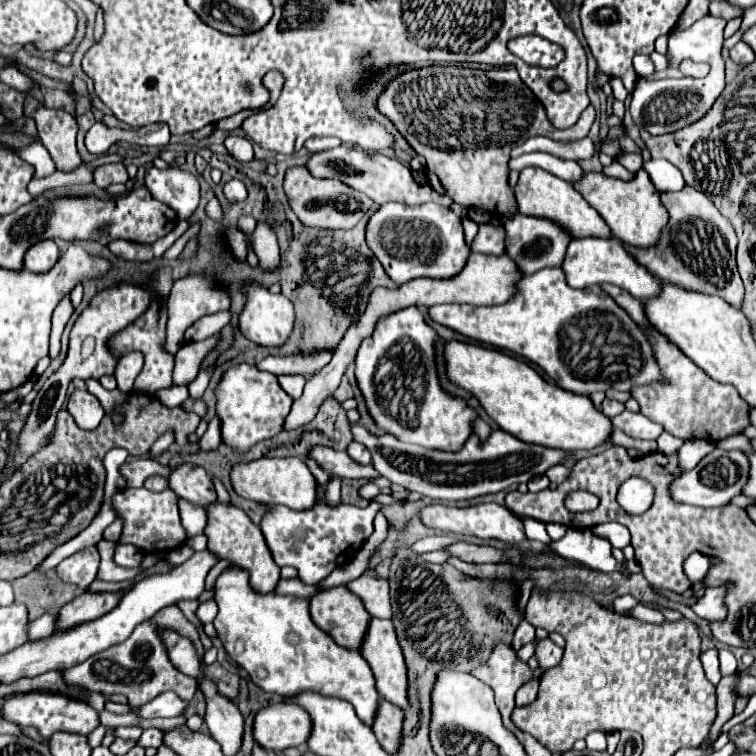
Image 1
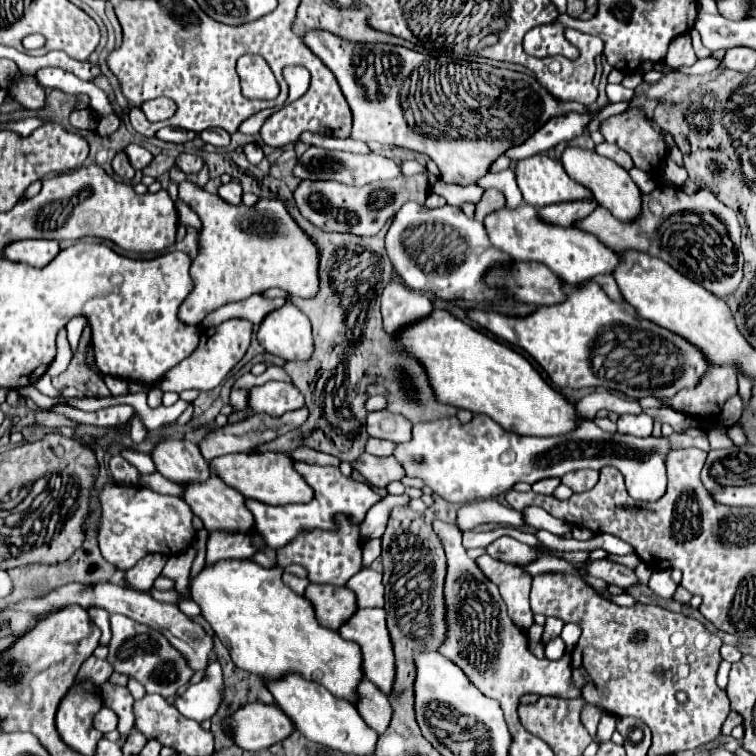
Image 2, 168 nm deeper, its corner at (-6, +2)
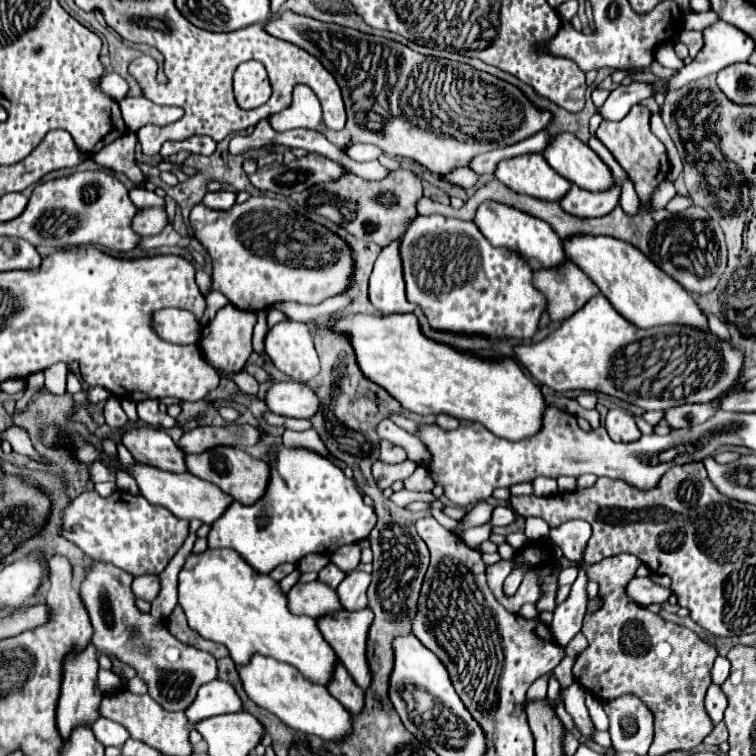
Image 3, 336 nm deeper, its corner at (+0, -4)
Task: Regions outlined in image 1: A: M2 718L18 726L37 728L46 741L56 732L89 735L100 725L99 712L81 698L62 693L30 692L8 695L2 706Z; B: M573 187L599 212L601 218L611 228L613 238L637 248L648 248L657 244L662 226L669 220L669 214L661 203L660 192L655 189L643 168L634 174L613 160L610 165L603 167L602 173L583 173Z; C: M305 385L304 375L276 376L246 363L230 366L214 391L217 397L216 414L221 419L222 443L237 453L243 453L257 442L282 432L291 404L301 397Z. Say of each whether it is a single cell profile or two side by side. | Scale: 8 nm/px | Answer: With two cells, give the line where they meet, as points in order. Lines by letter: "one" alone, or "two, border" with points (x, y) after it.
A: one
B: two, border (602, 173), (604, 172), (608, 176), (623, 180), (629, 180), (634, 174)
C: two, border (277, 376), (277, 383), (293, 399)

